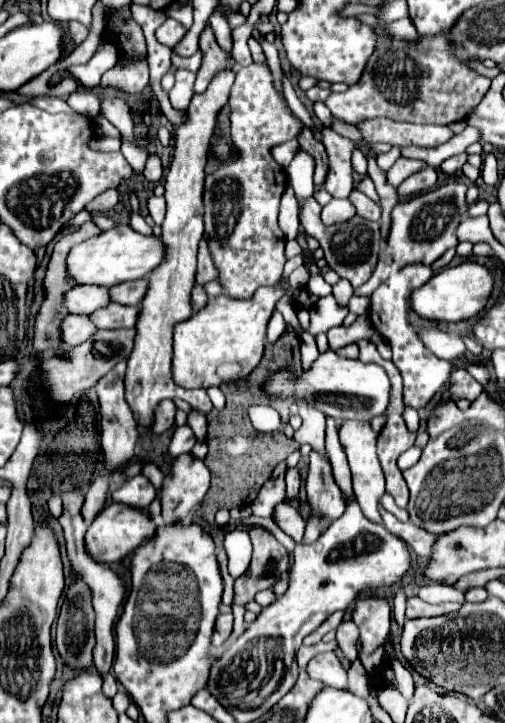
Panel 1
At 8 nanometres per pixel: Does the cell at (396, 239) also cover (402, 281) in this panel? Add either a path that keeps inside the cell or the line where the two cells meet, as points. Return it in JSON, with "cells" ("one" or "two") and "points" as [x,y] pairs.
{"cells":"two","points":[[370,298],[373,292],[376,292],[377,288],[382,287],[389,279],[389,276],[397,273],[407,264],[419,263],[430,265]]}

